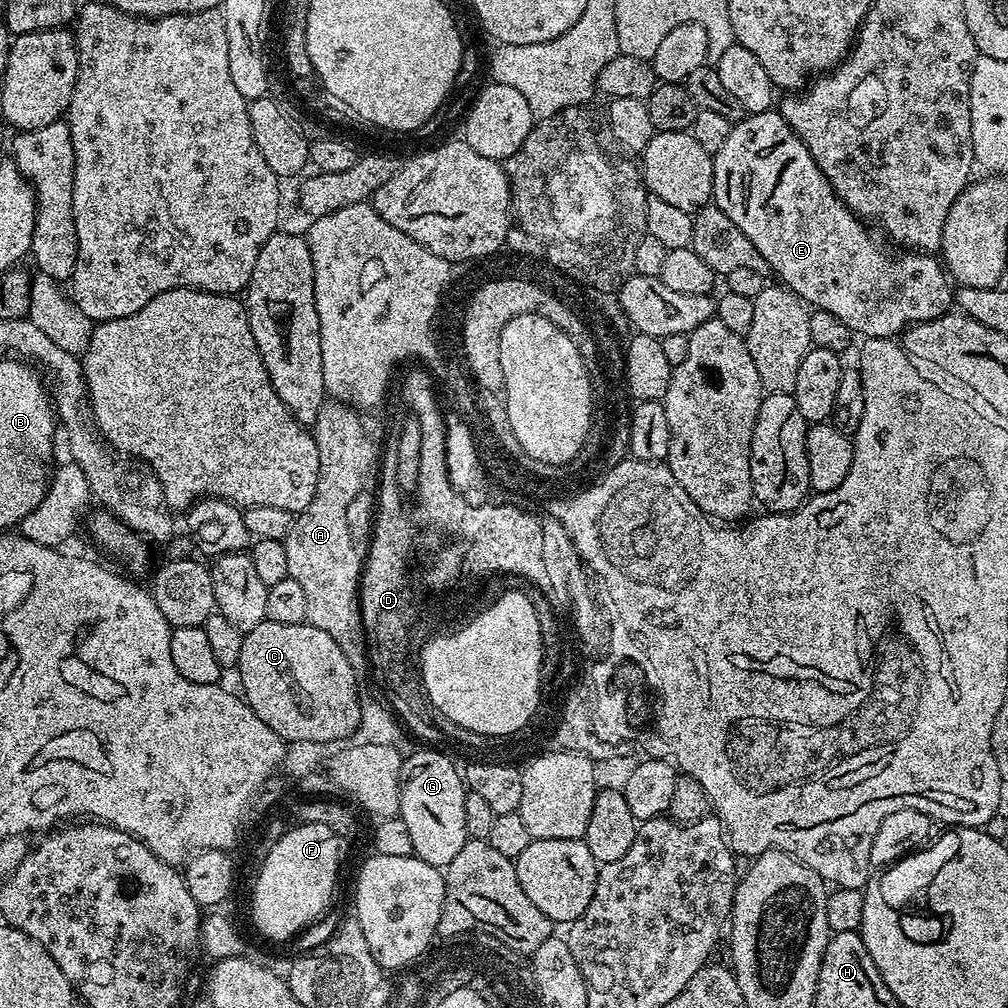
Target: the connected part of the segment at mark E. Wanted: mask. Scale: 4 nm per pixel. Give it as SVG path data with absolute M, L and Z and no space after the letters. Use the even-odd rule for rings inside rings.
M779 110L753 112L735 121L730 138L713 155L712 165L715 207L721 208L726 218L758 246L758 254L766 258L773 273L780 275L779 283L783 287L798 294L813 309L842 318L853 334L861 332L861 337L877 340L896 338L915 324L930 322L953 307L954 284L944 264L927 252L887 252L868 233L869 225L836 196L826 174L818 170L818 162L814 162L802 138L794 134Z

